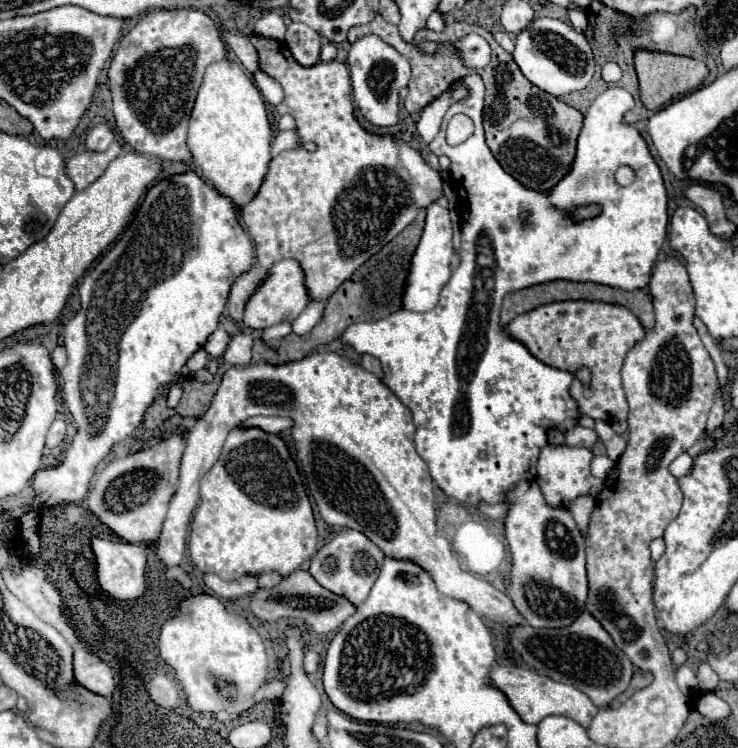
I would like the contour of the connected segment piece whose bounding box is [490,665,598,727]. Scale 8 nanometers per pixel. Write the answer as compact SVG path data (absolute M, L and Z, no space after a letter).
M498 665L490 671L490 679L498 689L502 689L506 693L510 705L516 709L516 713L526 723L536 725L548 715L564 715L564 717L578 721L582 727L588 727L590 721L594 719L594 715L598 713L598 707L590 701L590 697L586 697L586 693L582 693L580 689L574 689L572 685L558 683L546 675L538 675L534 669L524 669L524 667L514 667L514 665L510 665L510 667Z

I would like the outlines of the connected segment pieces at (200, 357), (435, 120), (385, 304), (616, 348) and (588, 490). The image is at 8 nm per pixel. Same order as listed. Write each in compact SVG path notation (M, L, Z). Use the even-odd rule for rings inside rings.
M198 349L198 351L188 359L186 367L188 367L192 373L196 373L196 371L200 371L200 369L206 365L206 361L208 361L208 353L206 353L204 349Z
M462 85L462 87L456 87L456 89L448 89L442 97L438 97L436 101L432 101L422 113L420 113L420 119L418 119L418 133L420 137L430 143L436 135L438 135L438 129L440 129L440 123L442 123L442 117L444 113L448 111L448 107L454 103L454 101L460 101L468 95L468 89Z
M420 209L416 219L400 235L396 235L386 247L382 247L374 257L370 257L362 267L358 267L356 273L348 281L344 281L330 295L322 321L310 333L306 333L306 335L290 333L290 335L286 335L282 339L278 349L268 347L266 343L262 343L262 339L256 339L254 347L252 347L254 363L258 359L270 361L270 363L288 363L288 361L302 359L312 349L316 349L318 345L324 345L324 343L330 343L330 341L338 339L346 331L346 327L350 323L356 323L356 321L378 321L378 319L384 319L386 315L390 315L394 311L400 311L402 309L404 281L406 281L406 275L408 275L408 267L410 267L410 257L416 251L416 245L420 241L424 217L426 217L426 209Z
M584 299L556 301L518 315L506 327L506 331L514 339L522 341L530 349L530 353L546 365L552 365L556 369L588 367L592 371L592 383L588 387L580 383L572 383L570 387L570 395L576 399L582 415L608 423L612 423L614 419L624 421L628 417L620 369L628 349L632 349L640 341L640 337L644 339L644 327L630 309Z
M546 445L540 453L540 459L538 459L538 477L536 477L546 501L554 507L558 507L558 505L566 507L570 501L574 501L580 495L596 497L600 493L604 481L592 477L590 461L592 461L592 453L586 447Z

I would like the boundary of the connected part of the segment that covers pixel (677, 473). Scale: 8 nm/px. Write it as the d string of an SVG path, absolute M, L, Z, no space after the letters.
M682 453L672 465L670 465L670 473L674 475L674 477L684 477L690 469L692 469L692 457L688 455L688 453Z

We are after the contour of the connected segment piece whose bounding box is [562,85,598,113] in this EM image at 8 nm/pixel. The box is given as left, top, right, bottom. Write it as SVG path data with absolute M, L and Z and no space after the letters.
M590 85L590 87L582 89L582 91L576 91L576 93L570 93L570 95L564 95L562 101L564 101L566 105L578 109L580 113L586 113L588 107L590 107L590 103L594 101L596 95L598 95L598 89L596 89L594 85Z

